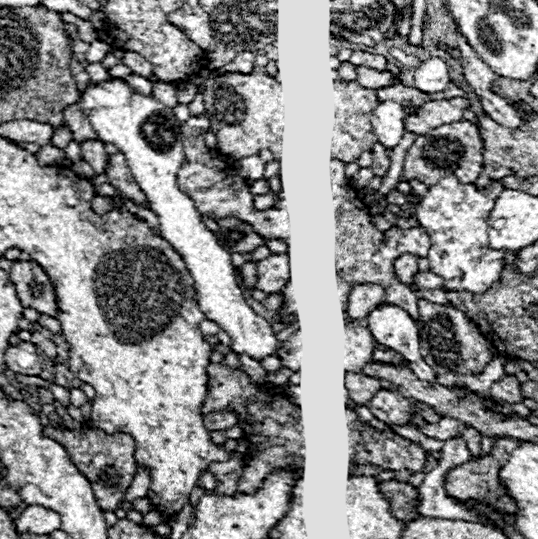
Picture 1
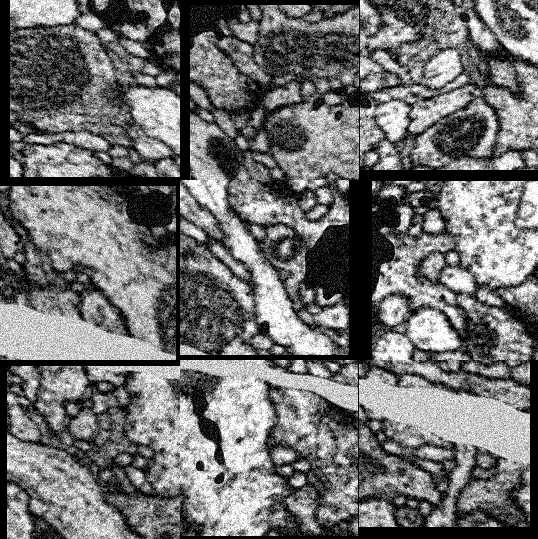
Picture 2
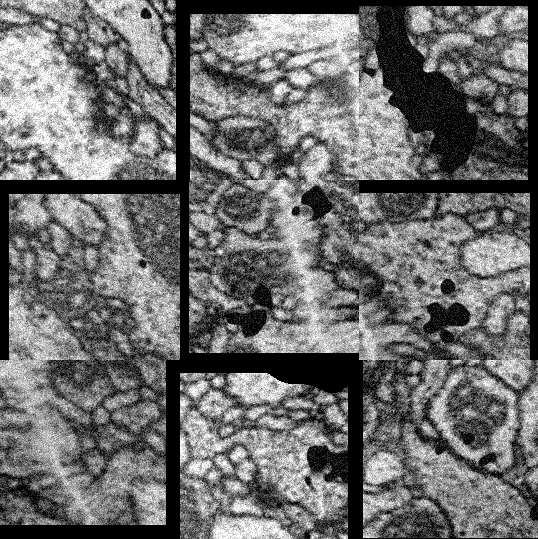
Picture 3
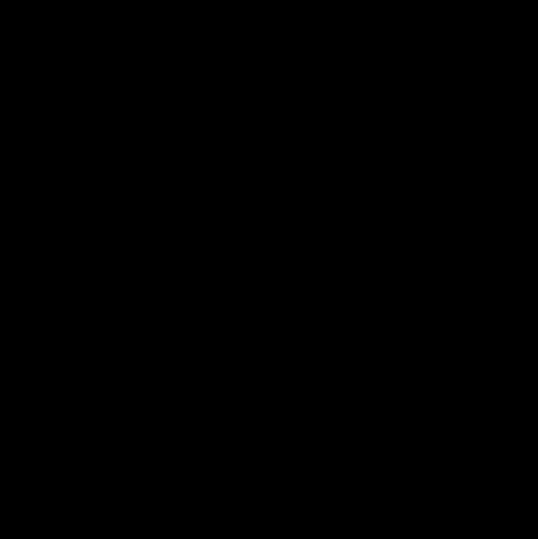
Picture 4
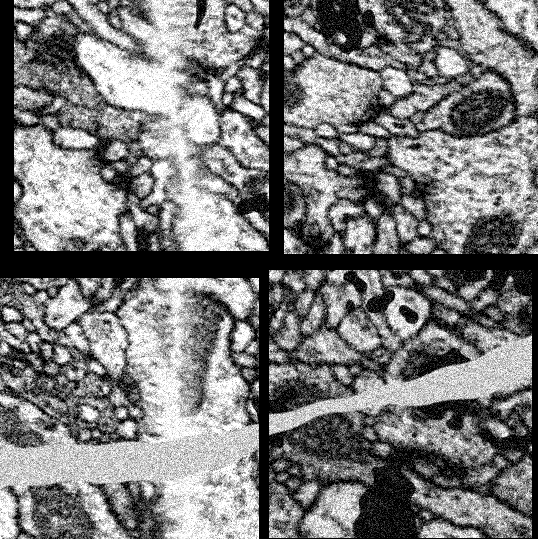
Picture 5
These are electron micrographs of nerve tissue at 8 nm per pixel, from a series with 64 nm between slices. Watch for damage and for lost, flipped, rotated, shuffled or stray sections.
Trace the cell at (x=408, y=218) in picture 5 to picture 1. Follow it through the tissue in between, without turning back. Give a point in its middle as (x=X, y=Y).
(x=406, y=266)

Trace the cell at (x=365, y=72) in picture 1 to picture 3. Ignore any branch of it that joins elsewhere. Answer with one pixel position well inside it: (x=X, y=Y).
(x=340, y=297)

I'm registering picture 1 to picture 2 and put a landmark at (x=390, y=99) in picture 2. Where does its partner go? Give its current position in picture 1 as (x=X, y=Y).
(x=387, y=98)

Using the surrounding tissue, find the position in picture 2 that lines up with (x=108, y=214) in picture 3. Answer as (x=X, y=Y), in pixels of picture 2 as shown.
(x=143, y=326)

